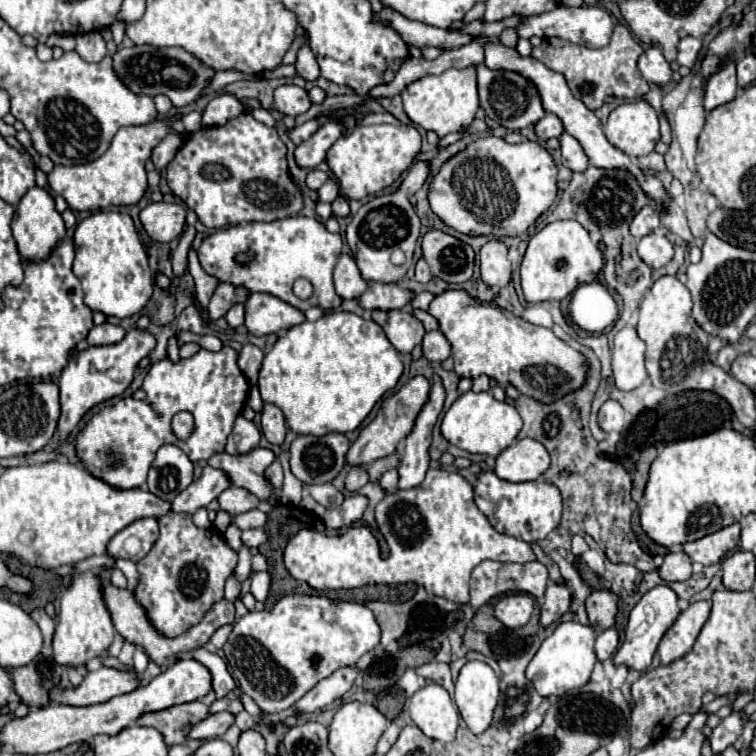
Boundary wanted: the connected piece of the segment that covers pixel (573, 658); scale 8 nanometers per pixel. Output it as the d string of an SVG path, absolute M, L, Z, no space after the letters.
M579 622L559 624L555 628L555 632L543 640L541 648L537 650L537 654L533 656L533 660L529 662L529 666L525 670L527 680L535 686L537 694L541 694L543 698L561 696L573 688L585 686L593 672L593 666L597 662L595 650L593 650L595 638L597 638L597 632L593 626L583 626Z

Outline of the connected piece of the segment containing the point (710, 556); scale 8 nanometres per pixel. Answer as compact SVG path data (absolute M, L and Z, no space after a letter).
M731 524L723 530L707 534L695 542L683 544L685 554L699 564L717 564L725 554L739 546L739 524Z

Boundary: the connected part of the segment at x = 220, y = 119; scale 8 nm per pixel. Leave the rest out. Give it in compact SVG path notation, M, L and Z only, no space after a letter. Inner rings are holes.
M221 94L213 98L203 110L203 126L221 126L227 120L239 116L243 112L243 104L229 94Z

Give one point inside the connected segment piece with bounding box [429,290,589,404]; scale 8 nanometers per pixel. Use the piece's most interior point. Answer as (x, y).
(484, 341)

